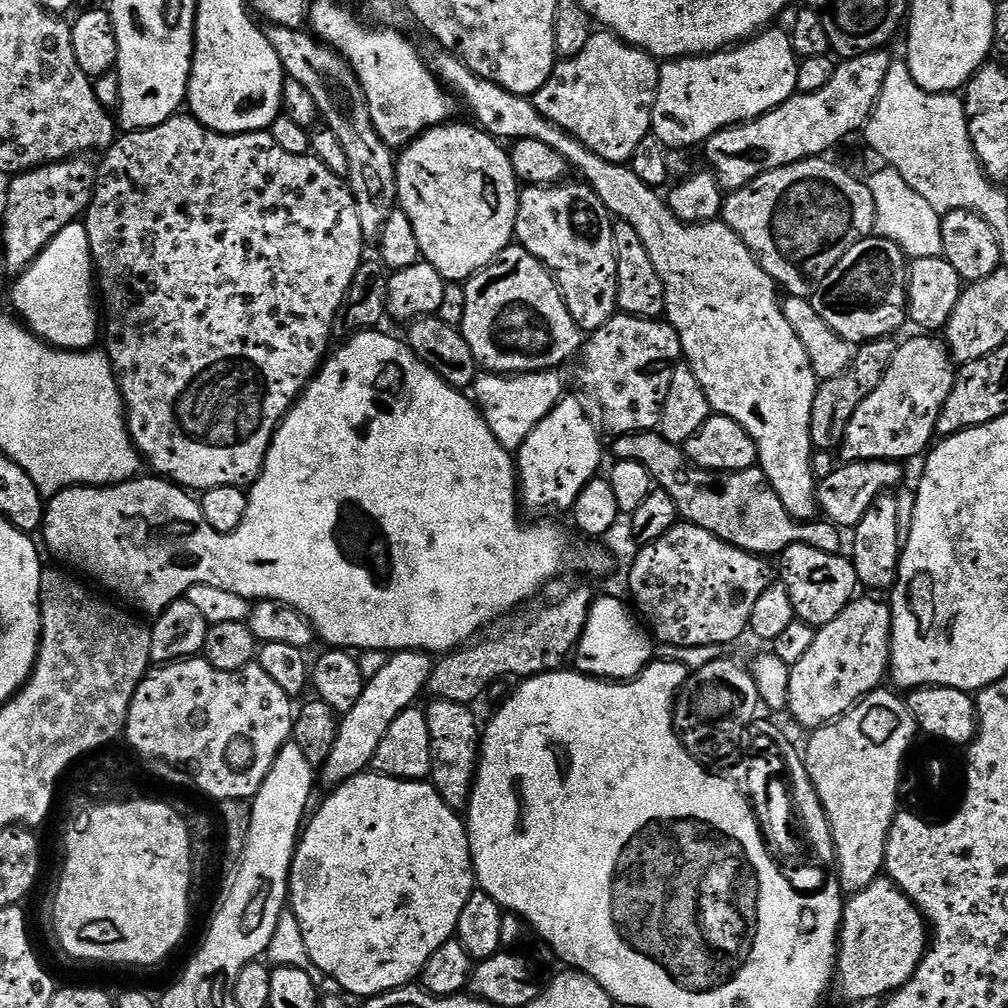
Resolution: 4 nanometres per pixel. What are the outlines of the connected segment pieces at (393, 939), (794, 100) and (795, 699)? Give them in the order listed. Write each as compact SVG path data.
M371 770L345 780L343 784L333 787L332 793L324 800L320 809L311 813L306 827L296 845L296 853L292 859L292 873L288 879L288 899L290 909L297 916L301 926L303 941L306 942L307 953L313 959L313 965L322 970L327 979L343 990L349 997L364 996L371 998L383 992L393 992L395 988L406 988L412 980L421 975L430 962L430 958L447 940L454 936L454 904L452 896L463 898L471 894L477 887L476 873L472 871L472 851L468 841L468 829L461 813L450 807L436 793L431 783L424 780L395 780L392 776L381 776Z
M881 50L837 63L834 78L830 78L830 82L822 86L822 90L791 96L785 104L762 114L757 120L735 124L705 140L702 151L708 159L707 167L715 171L721 189L725 193L736 192L742 186L754 182L754 178L770 170L778 170L803 160L823 157L835 144L842 143L847 136L852 136L855 132L857 135L872 117L876 100L882 90L882 82L886 82L888 68L894 63L893 57L888 57L888 54L887 51Z
M864 595L848 604L846 610L842 610L842 614L834 618L834 622L819 629L810 651L797 664L791 665L787 715L793 716L807 730L821 728L823 724L831 724L839 716L844 716L865 696L877 691L883 685L880 683L889 675L892 658L892 609L885 601L883 604L882 601L875 600L872 597L875 595Z

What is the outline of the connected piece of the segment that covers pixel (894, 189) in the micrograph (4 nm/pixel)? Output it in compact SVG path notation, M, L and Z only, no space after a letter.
M888 167L878 174L867 177L866 180L870 194L874 198L876 211L875 235L894 242L902 249L904 255L912 260L934 258L943 256L942 250L942 216L902 178L893 168Z

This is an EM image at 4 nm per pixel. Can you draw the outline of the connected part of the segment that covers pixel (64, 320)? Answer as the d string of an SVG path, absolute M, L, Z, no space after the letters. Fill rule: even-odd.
M77 222L66 226L49 242L46 250L37 260L28 265L25 272L15 277L16 285L12 288L12 304L16 307L15 315L34 333L39 340L46 341L53 348L65 350L92 350L97 347L96 335L101 335L102 320L96 317L96 308L92 305L94 296L94 265L92 251L88 241L88 231L83 223Z

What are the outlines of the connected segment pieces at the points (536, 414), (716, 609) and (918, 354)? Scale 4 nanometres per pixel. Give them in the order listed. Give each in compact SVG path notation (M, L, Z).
M481 371L474 385L474 403L484 416L486 426L498 438L503 448L519 450L522 442L530 438L530 430L554 410L554 406L566 395L564 380L559 371L527 372L521 376L497 376L494 372Z
M677 522L670 531L662 534L662 538L643 545L639 551L632 560L632 569L628 572L628 588L636 599L635 611L660 644L679 648L720 648L724 644L734 643L743 632L749 631L750 614L754 611L754 605L762 590L766 590L770 583L769 561L765 557L738 550L722 542L722 538L710 534L710 530L702 530L687 522Z
M932 334L916 335L920 336L897 347L882 382L878 382L878 390L854 410L854 418L846 426L846 438L838 449L841 461L905 462L929 451L936 436L938 414L942 414L950 390L954 390L958 368L943 339Z

